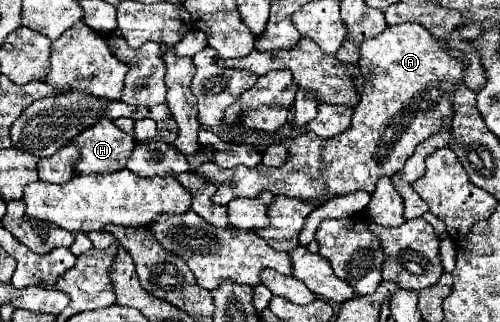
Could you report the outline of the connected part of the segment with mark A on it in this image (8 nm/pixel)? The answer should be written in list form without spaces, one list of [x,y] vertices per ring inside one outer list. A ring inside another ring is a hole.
[[[418,23],[388,25],[380,35],[366,39],[360,47],[358,67],[364,73],[366,85],[360,103],[354,107],[350,129],[330,139],[320,139],[318,135],[312,135],[312,131],[296,135],[290,141],[288,161],[278,169],[266,165],[258,165],[254,169],[220,169],[214,163],[204,163],[204,167],[194,173],[204,175],[208,181],[218,185],[218,191],[212,197],[218,205],[226,205],[236,197],[254,199],[264,191],[302,201],[348,195],[358,189],[372,193],[376,189],[376,179],[398,173],[406,159],[414,153],[416,145],[440,131],[444,119],[454,117],[452,99],[456,85],[462,83],[462,79],[466,79],[464,83],[474,91],[484,87],[484,67],[476,51],[472,51],[472,41],[478,35],[482,35],[480,25],[472,25],[464,27],[464,31],[456,29],[448,41],[438,41]],[[444,43],[464,51],[470,59],[468,69],[448,55]]]

